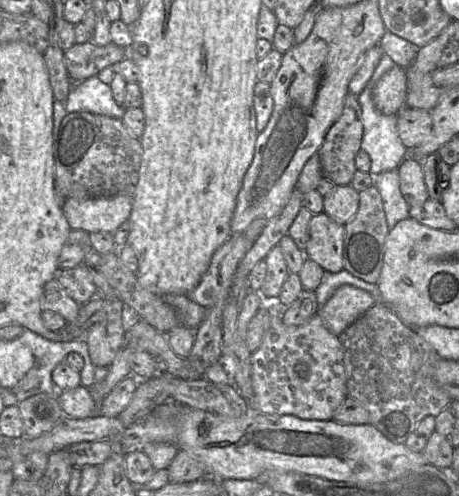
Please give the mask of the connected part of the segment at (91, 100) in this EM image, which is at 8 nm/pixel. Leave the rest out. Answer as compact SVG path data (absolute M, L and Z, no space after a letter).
M97 76L74 83L65 104L56 100L53 102L54 140L67 113L88 111L122 119L126 110L123 105L119 105L114 100L110 86L101 82Z

